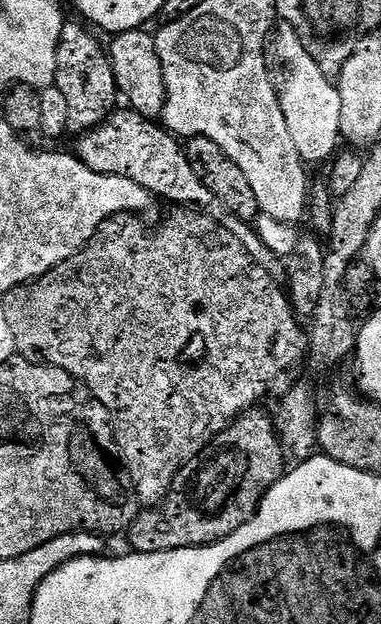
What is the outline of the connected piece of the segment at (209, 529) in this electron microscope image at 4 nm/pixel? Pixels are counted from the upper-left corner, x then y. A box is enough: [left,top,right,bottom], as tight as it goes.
[127,409,287,555]

